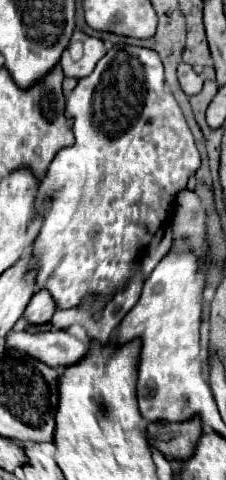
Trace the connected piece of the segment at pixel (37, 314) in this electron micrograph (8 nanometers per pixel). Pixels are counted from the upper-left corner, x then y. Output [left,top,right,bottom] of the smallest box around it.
[24,288,58,324]

